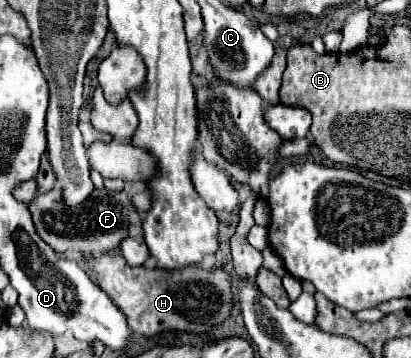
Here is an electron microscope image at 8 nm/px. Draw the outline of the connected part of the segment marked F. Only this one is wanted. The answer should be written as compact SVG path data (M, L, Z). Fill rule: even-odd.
M55 187L49 193L37 195L29 211L33 215L33 223L37 229L37 235L51 245L57 253L87 253L93 257L99 257L111 249L115 249L127 235L129 227L141 227L143 215L133 207L131 197L125 191L107 191L107 189L93 189L93 193L87 197L87 217L83 215L83 205L69 207L63 201L61 189Z

